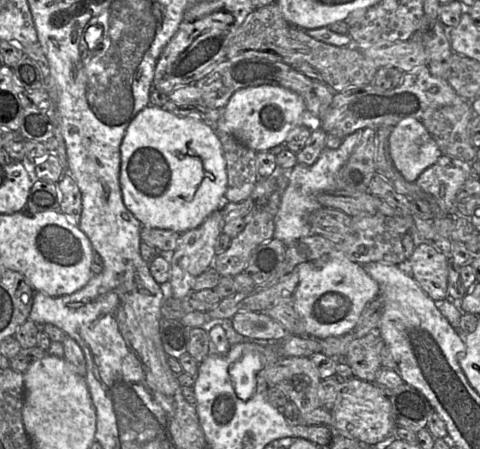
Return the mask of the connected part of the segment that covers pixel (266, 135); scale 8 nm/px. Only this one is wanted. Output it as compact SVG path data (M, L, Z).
M260 85L237 89L218 112L209 112L208 122L217 132L233 136L255 152L269 151L285 143L290 134L306 120L303 98L281 86Z

